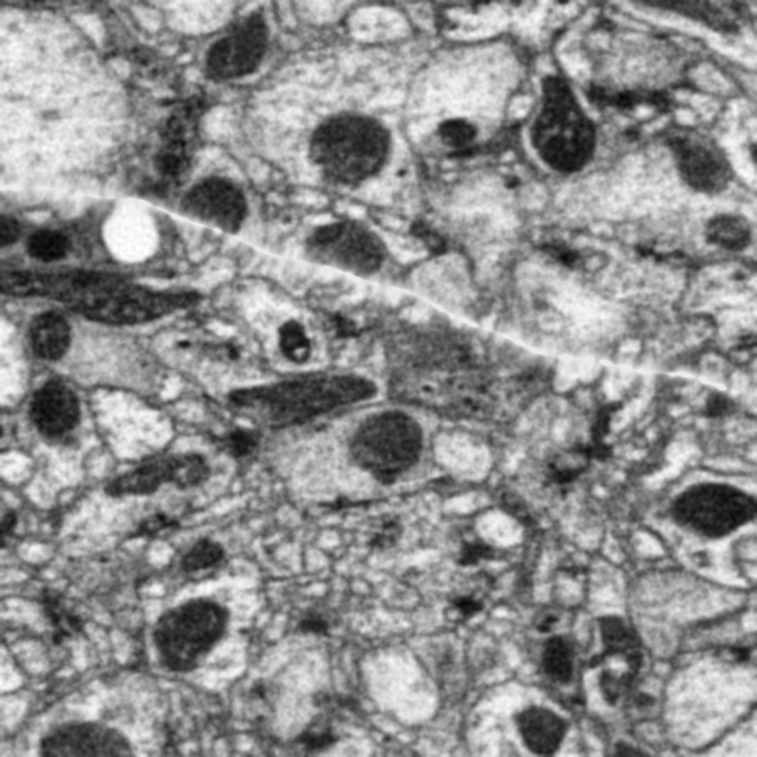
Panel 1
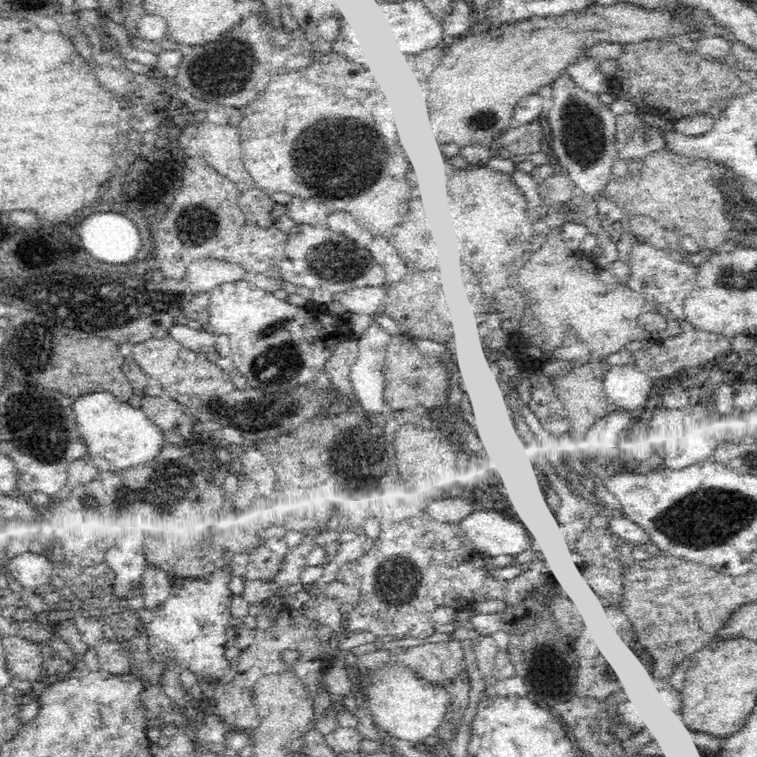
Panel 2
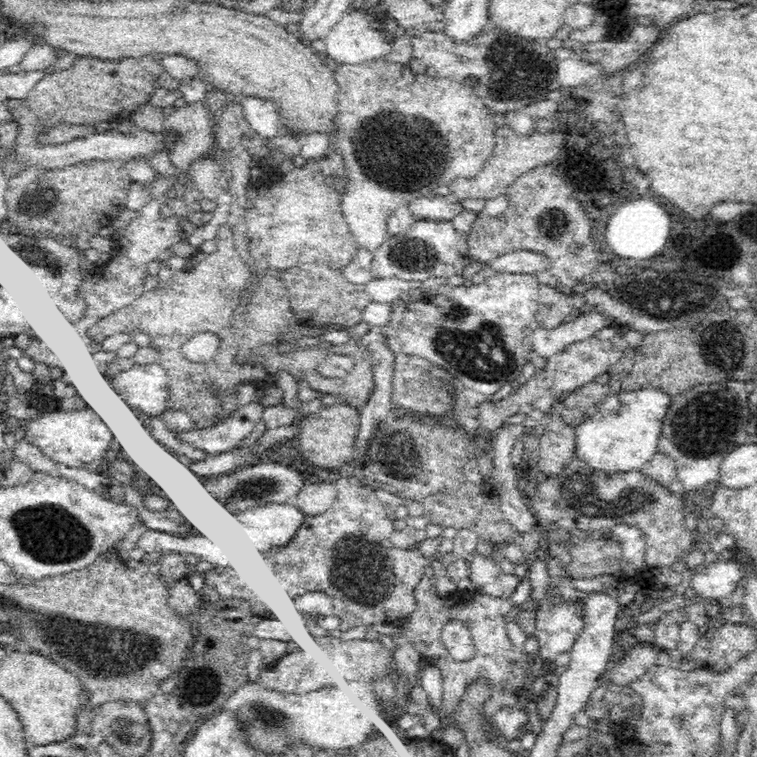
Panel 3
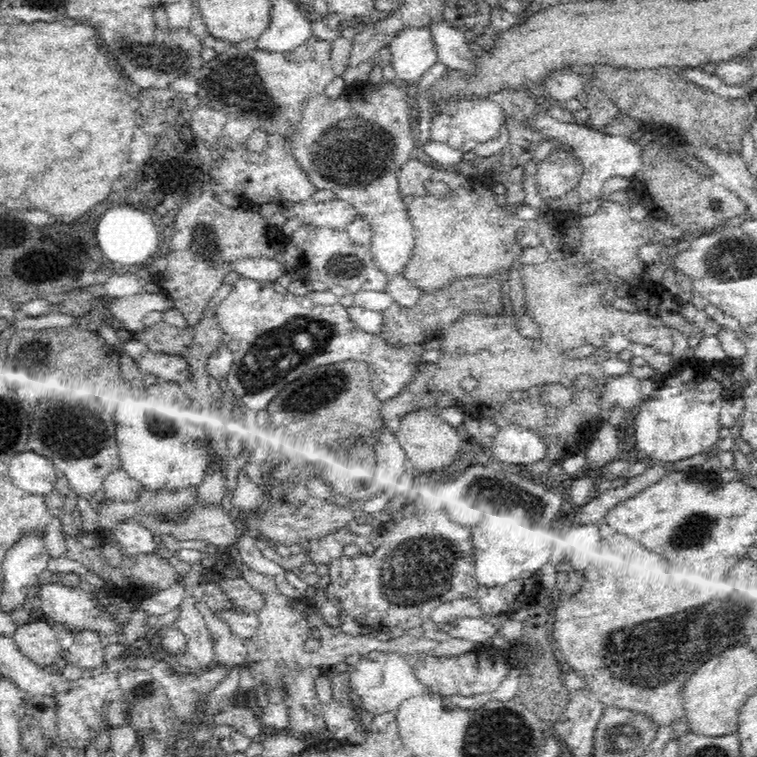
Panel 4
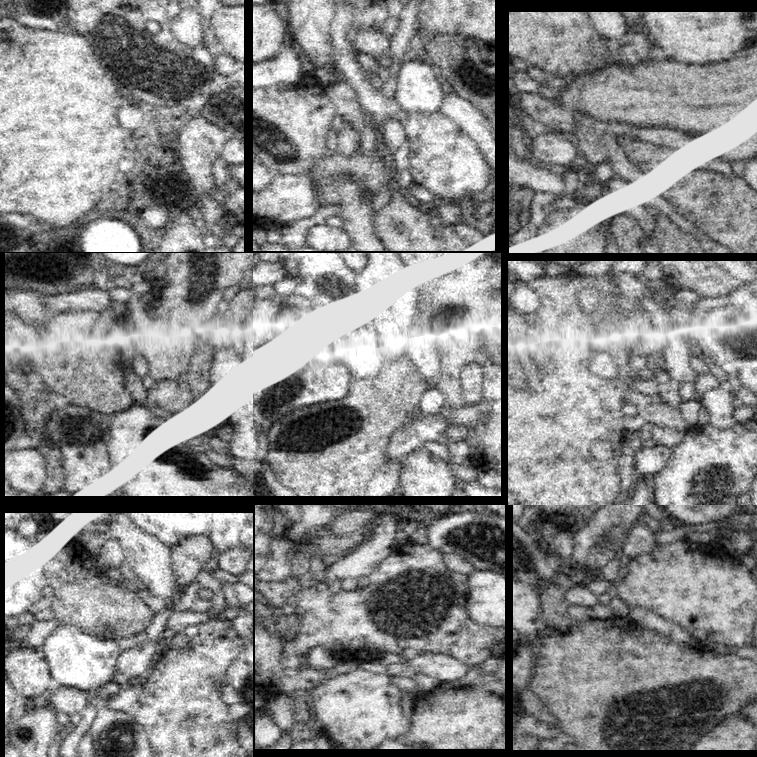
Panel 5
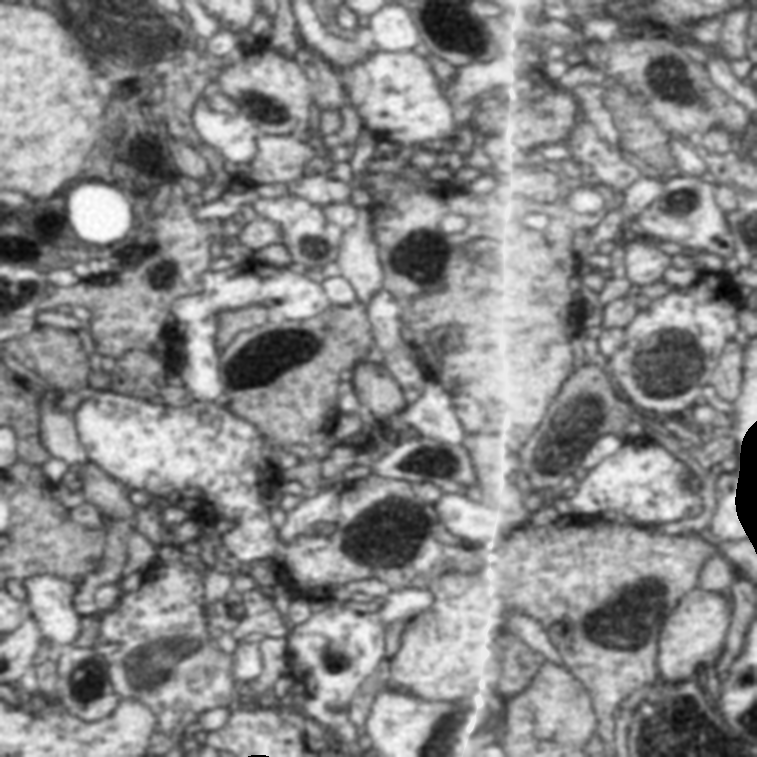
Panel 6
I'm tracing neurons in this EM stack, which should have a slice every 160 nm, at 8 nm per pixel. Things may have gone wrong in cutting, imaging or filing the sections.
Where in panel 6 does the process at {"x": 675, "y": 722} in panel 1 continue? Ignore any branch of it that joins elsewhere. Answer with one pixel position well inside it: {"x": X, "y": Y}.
{"x": 699, "y": 626}

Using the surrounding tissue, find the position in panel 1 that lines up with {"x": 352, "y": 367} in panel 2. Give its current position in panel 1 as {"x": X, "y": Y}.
{"x": 377, "y": 364}

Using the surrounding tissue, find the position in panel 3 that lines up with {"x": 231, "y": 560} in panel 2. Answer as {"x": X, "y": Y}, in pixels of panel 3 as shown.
{"x": 525, "y": 553}

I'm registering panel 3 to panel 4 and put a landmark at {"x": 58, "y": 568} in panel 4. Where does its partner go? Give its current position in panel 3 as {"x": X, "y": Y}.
{"x": 710, "y": 562}

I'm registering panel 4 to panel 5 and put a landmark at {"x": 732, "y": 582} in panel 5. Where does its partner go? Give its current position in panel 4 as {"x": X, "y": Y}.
{"x": 719, "y": 511}

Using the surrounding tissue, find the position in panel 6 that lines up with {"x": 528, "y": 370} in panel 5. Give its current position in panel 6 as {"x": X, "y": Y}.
{"x": 478, "y": 278}

